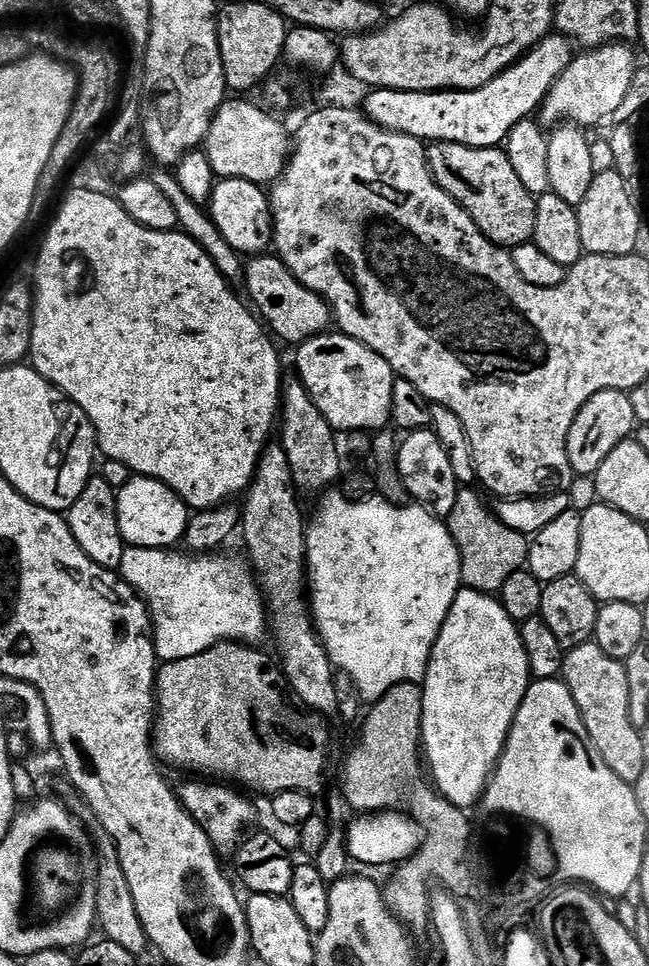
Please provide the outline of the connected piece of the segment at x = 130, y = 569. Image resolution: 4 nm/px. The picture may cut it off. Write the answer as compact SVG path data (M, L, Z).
M125 547L118 572L143 597L150 609L156 655L161 661L194 658L194 654L202 654L215 644L260 642L256 640L266 636L266 605L253 573L238 561L220 555L224 554L185 554L180 550Z

